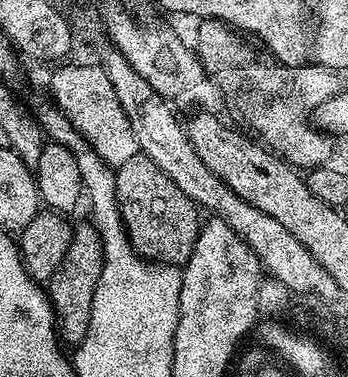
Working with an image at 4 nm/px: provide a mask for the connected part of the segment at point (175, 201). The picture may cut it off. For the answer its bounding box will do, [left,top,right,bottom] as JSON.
[115,151,200,267]

